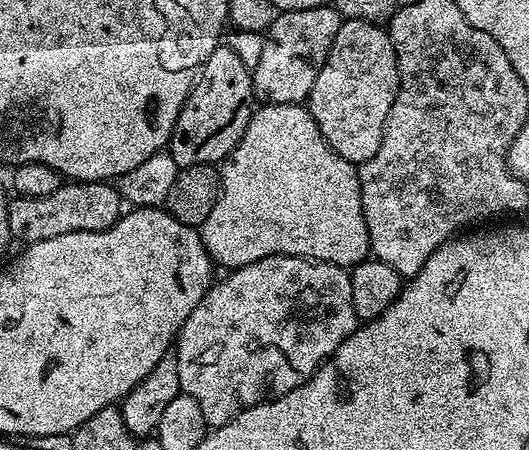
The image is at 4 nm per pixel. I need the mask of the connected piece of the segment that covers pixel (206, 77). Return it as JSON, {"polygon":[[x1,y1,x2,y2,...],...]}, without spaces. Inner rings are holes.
{"polygon":[[226,46,215,48,197,70,191,92,185,98,171,131,169,153,176,166,181,169,198,164,218,165,224,160,237,146,241,134,245,134,254,100,251,69,233,54,233,50]]}

